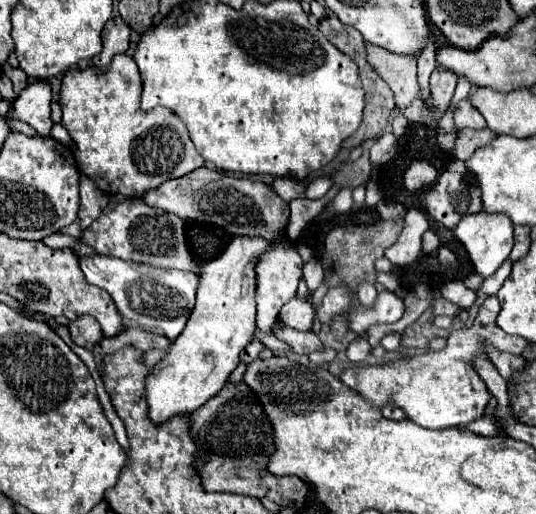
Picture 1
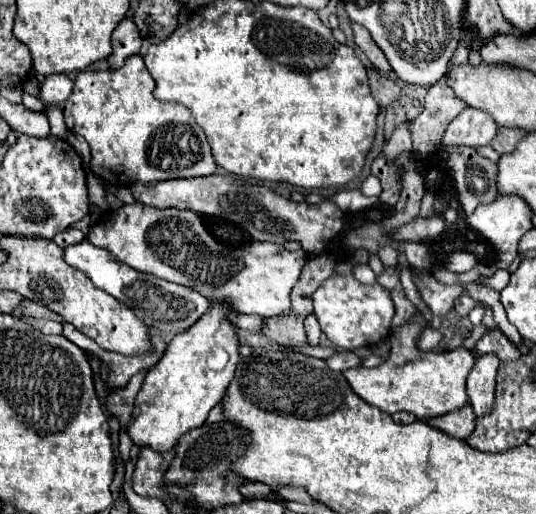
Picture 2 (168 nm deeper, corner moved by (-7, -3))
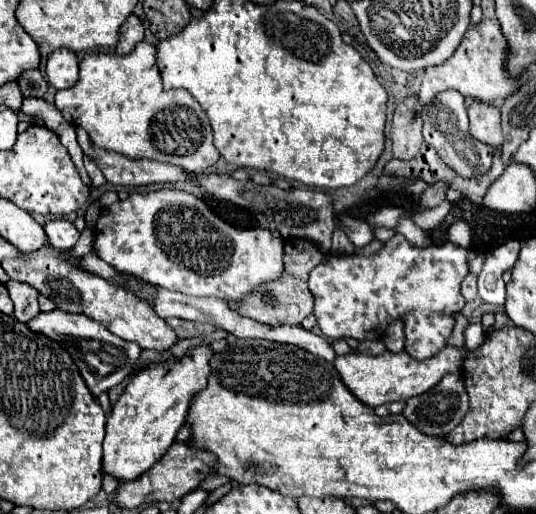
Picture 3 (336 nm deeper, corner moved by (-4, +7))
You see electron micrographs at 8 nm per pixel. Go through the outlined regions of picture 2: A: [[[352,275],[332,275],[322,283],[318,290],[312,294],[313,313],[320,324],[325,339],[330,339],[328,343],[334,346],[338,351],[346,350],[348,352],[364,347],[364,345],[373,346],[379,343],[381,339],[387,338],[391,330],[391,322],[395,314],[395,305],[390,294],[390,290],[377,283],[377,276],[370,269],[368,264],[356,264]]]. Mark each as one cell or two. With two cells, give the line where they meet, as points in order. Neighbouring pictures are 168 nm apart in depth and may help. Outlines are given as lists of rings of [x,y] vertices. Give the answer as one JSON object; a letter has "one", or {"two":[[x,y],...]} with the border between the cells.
{"A":{"two":[[353,274],[359,282],[365,284],[376,283]]}}

